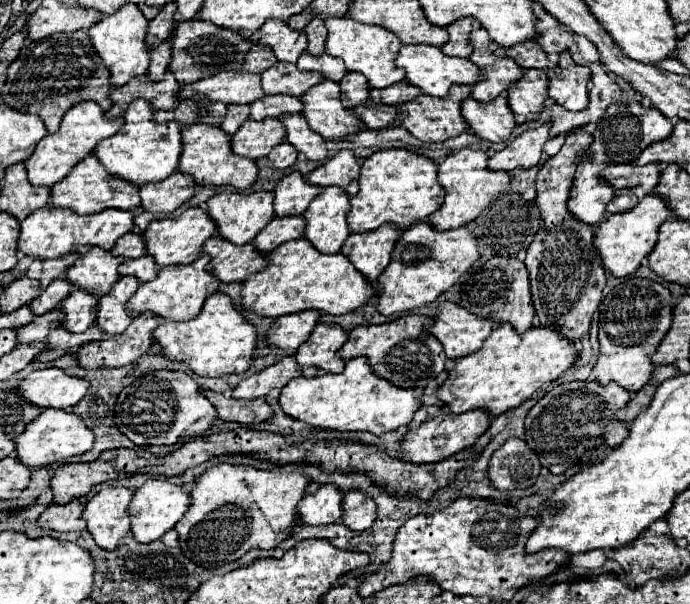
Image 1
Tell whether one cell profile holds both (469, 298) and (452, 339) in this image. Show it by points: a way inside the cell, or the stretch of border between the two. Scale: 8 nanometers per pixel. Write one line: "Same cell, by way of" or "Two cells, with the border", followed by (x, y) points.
Two cells, with the border (441, 303), (450, 301), (461, 304), (465, 309), (477, 315), (490, 316), (497, 323)

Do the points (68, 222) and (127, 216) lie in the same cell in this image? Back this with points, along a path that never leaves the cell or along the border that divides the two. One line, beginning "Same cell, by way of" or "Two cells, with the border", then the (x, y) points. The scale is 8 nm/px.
Same cell, by way of (71, 222), (80, 240), (100, 220)

